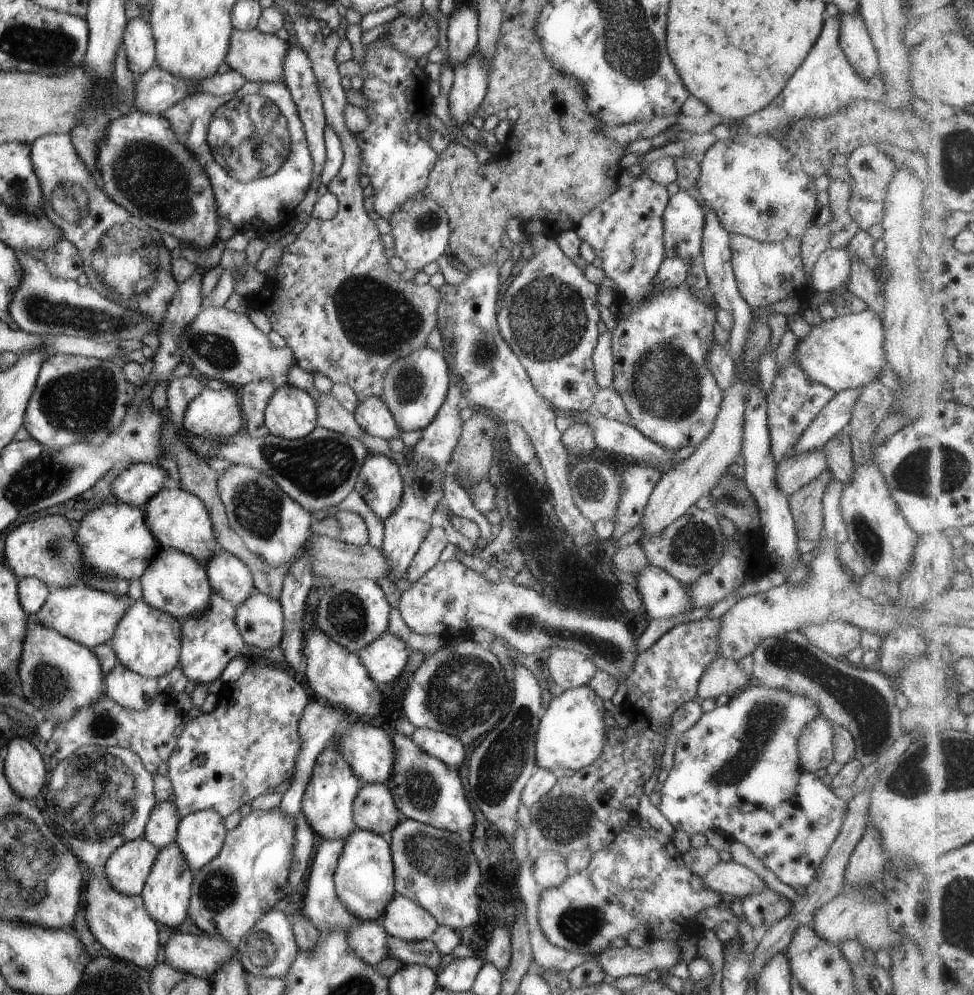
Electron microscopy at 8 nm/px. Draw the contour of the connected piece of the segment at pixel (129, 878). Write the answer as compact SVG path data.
M138 837L114 850L101 870L116 892L138 896L144 888L158 851L146 838Z

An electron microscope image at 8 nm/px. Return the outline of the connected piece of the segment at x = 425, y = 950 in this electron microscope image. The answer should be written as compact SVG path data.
M388 936L388 944L389 957L402 964L427 966L436 971L442 962L443 954L432 939L408 942L397 936Z

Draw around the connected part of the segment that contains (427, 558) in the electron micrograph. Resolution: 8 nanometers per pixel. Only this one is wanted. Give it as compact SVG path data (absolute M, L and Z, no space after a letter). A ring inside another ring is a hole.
M432 527L422 541L420 548L416 551L414 558L412 558L410 568L406 570L404 578L410 584L414 584L420 576L426 574L426 571L430 570L430 567L439 561L440 554L446 548L446 544L448 544L448 538L446 537L444 527Z

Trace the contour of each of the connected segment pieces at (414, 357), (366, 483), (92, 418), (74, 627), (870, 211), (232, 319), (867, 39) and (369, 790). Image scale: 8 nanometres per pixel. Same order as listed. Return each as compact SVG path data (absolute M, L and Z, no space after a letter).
M426 345L426 348L418 348L410 356L395 360L388 366L388 370L384 372L384 392L381 397L401 431L422 430L434 420L450 388L448 364L444 351L434 350Z
M381 452L368 454L362 464L355 490L384 522L402 500L404 480L401 468L396 461Z
M65 354L49 356L41 365L22 426L30 437L52 450L62 450L78 442L98 446L120 428L128 406L132 406L139 391L139 387L126 380L124 370L108 359Z
M78 584L64 589L53 589L42 608L36 613L36 618L38 624L58 630L70 640L94 649L98 645L111 642L120 618L126 614L126 610L134 601L128 595L118 596L114 592L91 589L84 584Z
M879 145L861 146L847 157L846 167L854 180L851 197L849 198L848 212L858 223L859 228L866 231L870 226L884 220L884 212L886 212L884 200L886 200L886 194L888 194L888 184L890 184L894 172L898 170L897 162L890 158Z
M202 307L178 340L187 362L196 367L204 378L220 380L235 388L250 382L270 380L276 387L289 384L288 372L296 365L294 352L288 345L276 348L268 335L250 321L247 314L232 312L225 307Z
M840 12L840 36L838 44L848 58L848 62L860 74L860 78L874 78L878 75L879 58L872 42L866 22L859 13Z
M364 784L354 799L353 813L358 829L388 837L403 818L385 784Z

